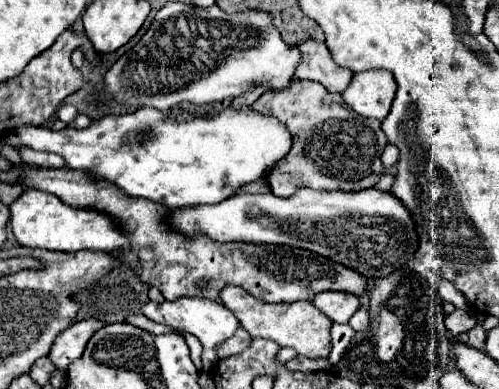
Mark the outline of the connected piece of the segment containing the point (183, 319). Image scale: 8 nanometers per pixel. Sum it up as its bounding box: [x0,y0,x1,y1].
[141,296,239,370]

